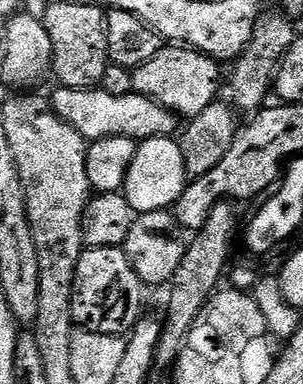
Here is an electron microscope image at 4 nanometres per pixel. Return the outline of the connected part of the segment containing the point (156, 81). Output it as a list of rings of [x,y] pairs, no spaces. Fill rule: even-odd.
[[[163,45],[149,61],[131,71],[133,92],[157,101],[166,111],[172,111],[177,117],[184,115],[184,120],[190,121],[201,113],[201,109],[209,109],[209,105],[220,98],[219,67],[216,60],[192,47]]]

